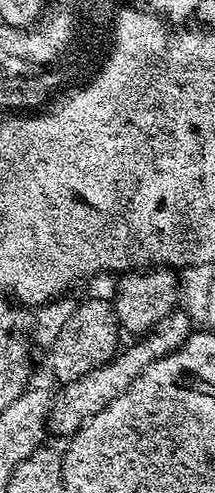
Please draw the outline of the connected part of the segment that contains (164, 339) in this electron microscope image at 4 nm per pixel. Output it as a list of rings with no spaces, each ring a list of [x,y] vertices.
[[[176,309],[171,312],[169,317],[162,319],[156,325],[154,331],[131,341],[128,347],[126,344],[116,354],[115,358],[110,359],[105,365],[101,365],[97,369],[85,373],[85,377],[77,377],[77,381],[62,384],[58,388],[60,391],[56,390],[51,400],[51,412],[47,418],[47,426],[50,434],[52,436],[64,435],[64,437],[76,435],[90,419],[97,417],[97,413],[101,413],[101,409],[105,409],[105,405],[109,405],[109,401],[117,401],[117,397],[121,397],[121,393],[125,393],[125,389],[129,389],[129,385],[133,385],[133,381],[137,381],[137,377],[141,377],[141,373],[145,373],[145,369],[149,369],[149,365],[153,365],[155,359],[161,359],[179,348],[191,336],[192,330],[193,324],[191,324],[190,317],[182,309]]]

